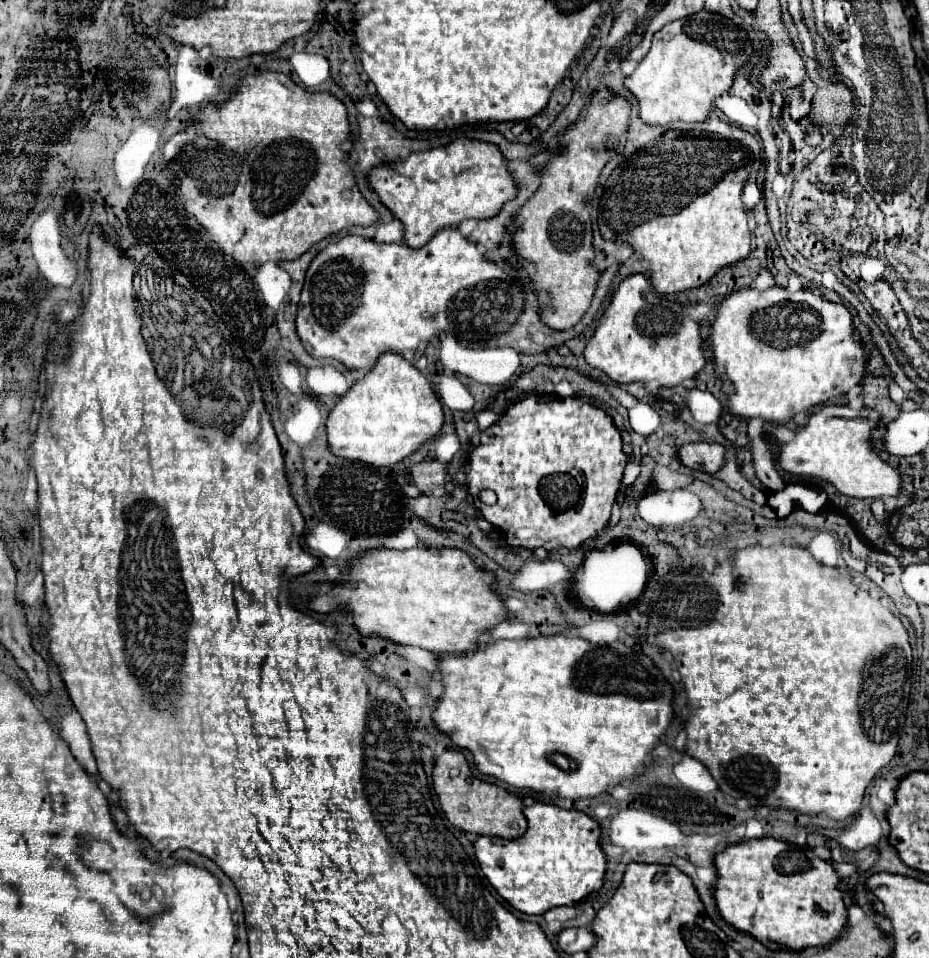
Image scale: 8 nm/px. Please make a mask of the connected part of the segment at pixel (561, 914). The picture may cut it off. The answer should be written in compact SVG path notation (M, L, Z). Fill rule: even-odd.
M554 907L554 909L544 913L546 921L562 921L562 923L566 923L568 919L574 919L574 917L576 917L574 907Z

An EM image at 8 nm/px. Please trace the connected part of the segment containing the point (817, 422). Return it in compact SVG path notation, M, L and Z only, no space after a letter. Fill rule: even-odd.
M842 405L822 407L814 411L806 425L796 431L790 443L784 443L778 451L778 465L794 475L816 477L832 483L842 495L856 499L896 497L900 493L900 475L888 463L884 463L870 447L870 433L878 423L878 413L872 409L848 409Z

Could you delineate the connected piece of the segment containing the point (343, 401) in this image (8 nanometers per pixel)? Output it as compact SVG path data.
M382 353L372 369L366 371L362 379L358 379L330 409L326 419L326 441L332 455L362 461L368 465L394 465L414 453L428 439L436 437L442 431L442 405L432 391L428 379L416 371L412 363L402 359L396 353Z

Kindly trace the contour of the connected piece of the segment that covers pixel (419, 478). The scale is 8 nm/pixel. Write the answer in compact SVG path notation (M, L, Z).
M438 461L416 463L410 469L410 479L422 493L434 493L438 489L444 489L444 483L448 481L446 465Z

